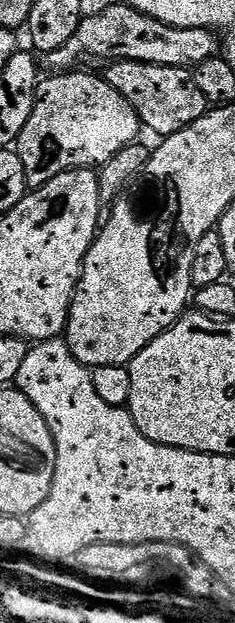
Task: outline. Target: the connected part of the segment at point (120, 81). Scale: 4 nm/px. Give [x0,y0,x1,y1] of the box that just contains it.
[102,60,209,138]

